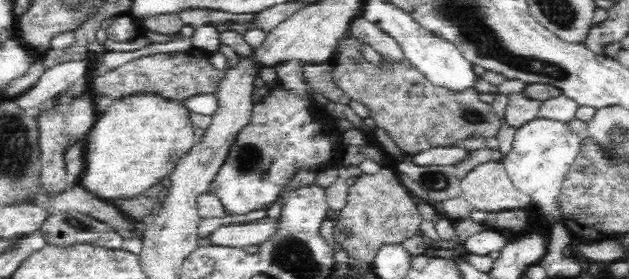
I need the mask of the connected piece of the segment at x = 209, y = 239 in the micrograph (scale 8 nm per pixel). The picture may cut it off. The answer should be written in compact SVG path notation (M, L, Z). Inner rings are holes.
M263 218L244 224L229 224L216 228L207 237L200 237L201 245L241 248L243 245L258 245L271 232L275 219Z

